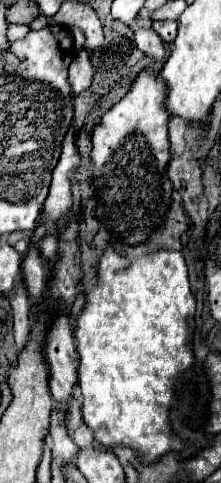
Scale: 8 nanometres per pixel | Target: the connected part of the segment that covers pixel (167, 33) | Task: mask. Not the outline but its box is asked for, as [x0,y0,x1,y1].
[152,20,178,44]

